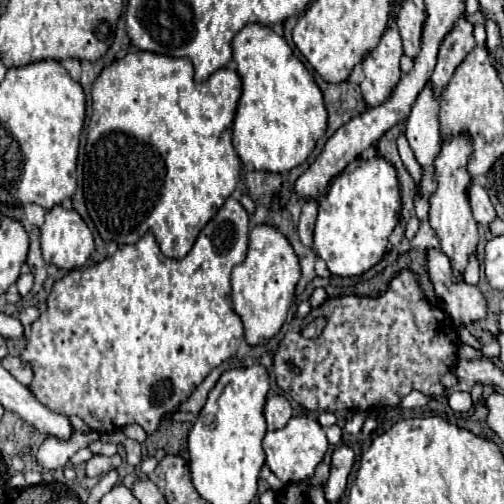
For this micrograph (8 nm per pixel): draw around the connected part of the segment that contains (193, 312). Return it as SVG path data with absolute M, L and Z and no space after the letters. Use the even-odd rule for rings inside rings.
M227 198L227 202L219 208L219 212L205 224L205 228L201 230L201 234L197 236L191 252L181 258L181 260L173 260L161 254L159 244L153 238L153 232L147 232L145 236L141 236L135 244L125 244L121 246L111 258L105 258L101 264L89 266L89 268L77 268L71 270L65 278L57 280L49 292L47 298L47 312L43 312L31 326L31 334L27 338L27 346L21 352L21 360L29 362L33 366L33 382L29 386L29 390L35 394L35 398L45 404L47 408L65 414L65 416L79 416L83 418L83 422L97 430L97 432L115 432L121 430L127 424L139 424L147 434L153 434L159 426L159 420L163 414L173 412L181 402L185 402L191 392L207 378L207 374L217 368L221 364L221 360L235 356L239 344L245 338L245 330L241 324L239 314L233 310L233 302L231 302L231 270L237 262L245 260L247 254L247 242L249 242L249 226L247 226L249 218L245 208L241 206L239 200L235 198Z

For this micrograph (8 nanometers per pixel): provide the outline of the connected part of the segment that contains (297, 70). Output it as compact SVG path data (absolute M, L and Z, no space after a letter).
M247 24L233 38L233 60L243 80L233 146L245 170L287 172L303 164L327 130L327 108L313 74L295 56L287 40L263 24Z

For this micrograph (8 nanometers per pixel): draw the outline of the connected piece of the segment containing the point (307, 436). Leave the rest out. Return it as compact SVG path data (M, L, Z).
M293 416L285 428L267 432L263 438L263 450L267 454L267 466L285 484L311 478L317 464L323 460L323 456L327 452L327 446L329 446L329 442L327 442L325 430L321 428L321 424L317 420L307 418L307 416Z

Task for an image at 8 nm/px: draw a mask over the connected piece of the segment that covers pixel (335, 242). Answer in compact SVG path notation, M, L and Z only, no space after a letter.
M379 154L367 160L357 158L331 180L325 196L319 200L313 250L327 262L331 274L359 276L383 258L389 236L399 224L399 210L399 180L393 164Z

